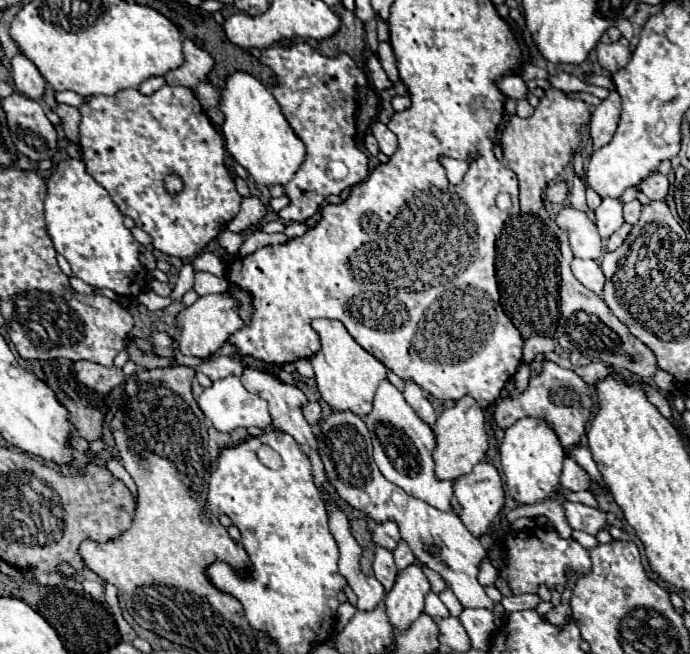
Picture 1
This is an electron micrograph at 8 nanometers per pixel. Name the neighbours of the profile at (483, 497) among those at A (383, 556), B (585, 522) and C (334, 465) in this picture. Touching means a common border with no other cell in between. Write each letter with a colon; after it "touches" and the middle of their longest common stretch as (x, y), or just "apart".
A: apart
B: apart
C: touches (464, 525)

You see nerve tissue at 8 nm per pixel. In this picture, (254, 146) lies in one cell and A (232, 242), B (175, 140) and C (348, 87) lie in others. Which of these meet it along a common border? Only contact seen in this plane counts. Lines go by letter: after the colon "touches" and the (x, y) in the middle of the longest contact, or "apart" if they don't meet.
A: apart
B: touches (225, 142)
C: touches (293, 131)

